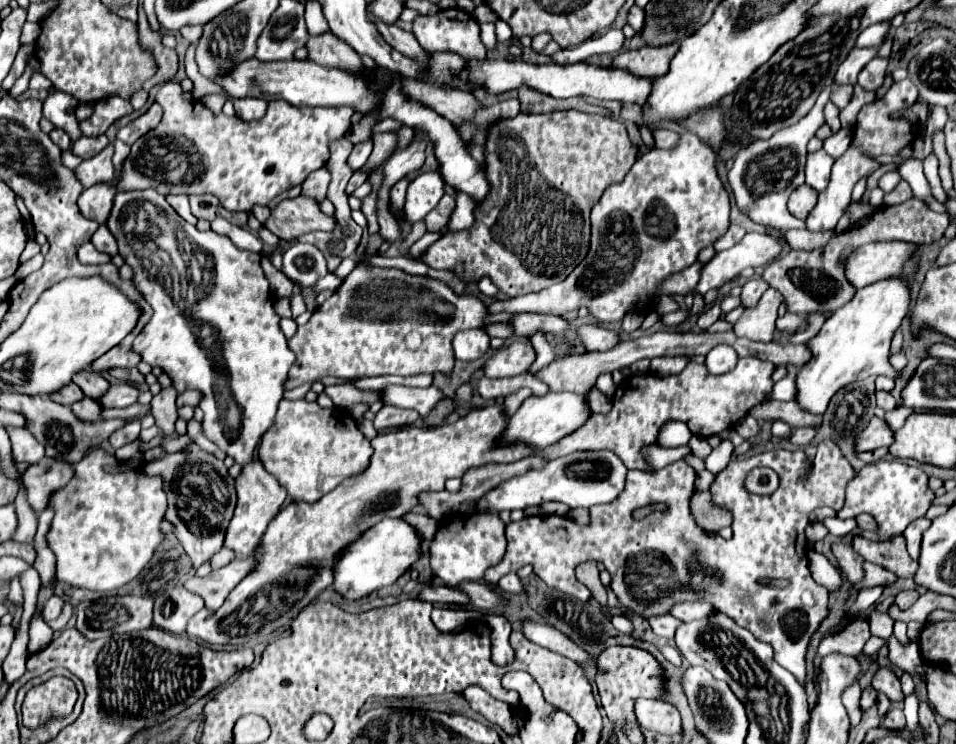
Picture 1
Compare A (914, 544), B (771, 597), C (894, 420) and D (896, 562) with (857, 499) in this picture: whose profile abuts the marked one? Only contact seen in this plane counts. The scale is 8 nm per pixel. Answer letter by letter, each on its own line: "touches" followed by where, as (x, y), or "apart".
A: touches (911, 522)
B: touches (845, 491)
C: apart
D: touches (891, 537)

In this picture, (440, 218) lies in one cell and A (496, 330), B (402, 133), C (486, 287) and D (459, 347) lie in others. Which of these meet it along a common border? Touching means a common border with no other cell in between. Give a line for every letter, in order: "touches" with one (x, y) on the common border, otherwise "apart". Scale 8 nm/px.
A: apart
B: apart
C: apart
D: apart

